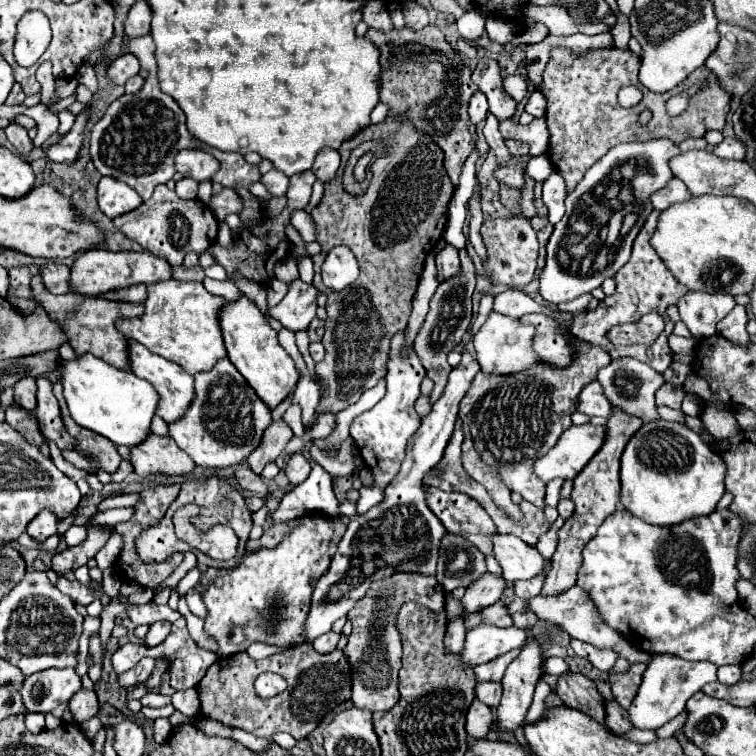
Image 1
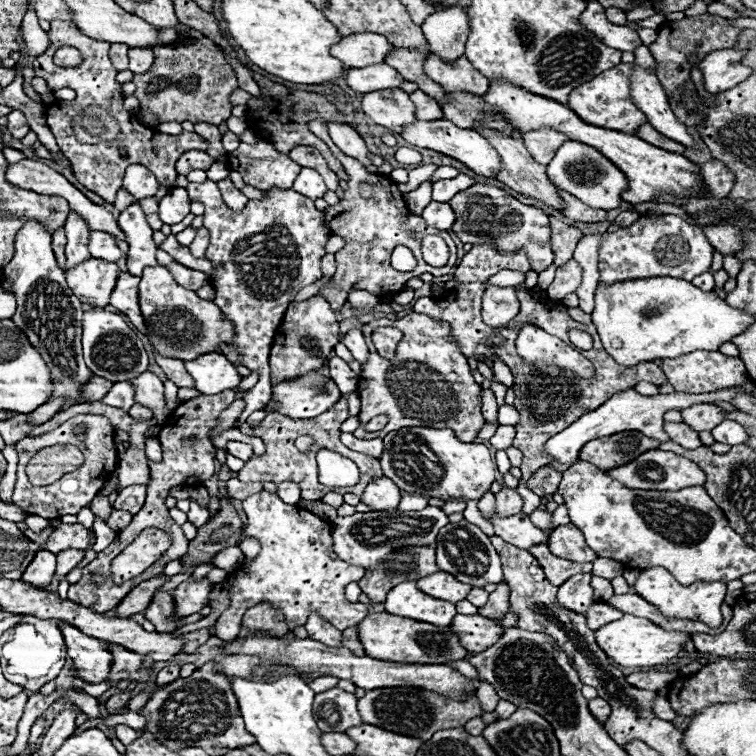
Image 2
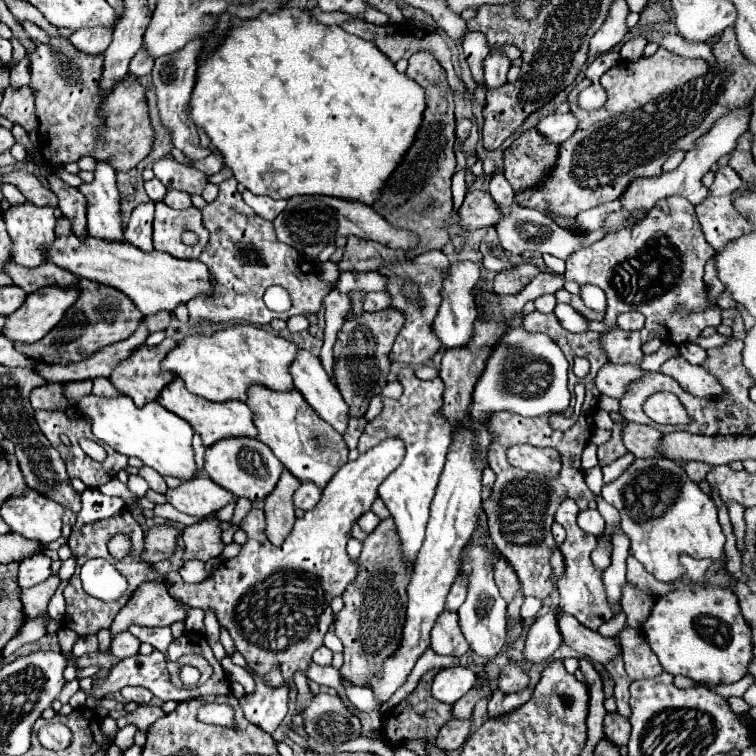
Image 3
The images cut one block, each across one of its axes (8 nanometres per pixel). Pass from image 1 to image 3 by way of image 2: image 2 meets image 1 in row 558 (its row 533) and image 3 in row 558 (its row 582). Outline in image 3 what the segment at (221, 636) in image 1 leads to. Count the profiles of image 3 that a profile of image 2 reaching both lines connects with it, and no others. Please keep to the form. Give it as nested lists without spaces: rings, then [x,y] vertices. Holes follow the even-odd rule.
[[[386,438],[366,454],[360,454],[354,462],[344,464],[322,490],[322,498],[316,508],[296,520],[280,548],[270,544],[264,534],[264,510],[252,508],[240,522],[240,528],[248,536],[246,544],[236,558],[222,562],[210,578],[200,584],[186,584],[178,572],[166,574],[166,590],[170,596],[186,606],[200,608],[204,612],[212,610],[220,626],[230,632],[236,650],[258,674],[256,692],[252,696],[242,696],[240,706],[248,722],[270,734],[282,724],[288,711],[288,684],[268,688],[262,682],[262,676],[280,666],[288,682],[296,670],[308,670],[314,650],[322,646],[324,634],[334,622],[330,608],[332,598],[342,594],[358,572],[358,566],[350,564],[346,554],[352,526],[370,510],[378,496],[378,486],[398,468],[402,456],[402,440]]]

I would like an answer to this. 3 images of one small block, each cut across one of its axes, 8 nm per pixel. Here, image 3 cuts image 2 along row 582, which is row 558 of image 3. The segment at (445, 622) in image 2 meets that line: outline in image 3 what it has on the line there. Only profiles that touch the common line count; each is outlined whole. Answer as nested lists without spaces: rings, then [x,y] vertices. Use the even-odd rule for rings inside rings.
[[[402,366],[402,370],[398,372],[398,378],[404,388],[404,394],[398,400],[384,398],[384,410],[374,420],[368,422],[366,430],[360,436],[358,452],[364,454],[366,450],[370,450],[372,446],[376,446],[380,440],[388,436],[396,436],[406,442],[404,462],[390,474],[390,478],[386,478],[380,484],[378,496],[382,498],[382,502],[392,514],[392,520],[400,538],[402,562],[412,564],[422,546],[426,520],[430,514],[430,500],[434,498],[438,478],[446,462],[448,424],[442,416],[444,382],[440,378],[418,380],[410,366]]]

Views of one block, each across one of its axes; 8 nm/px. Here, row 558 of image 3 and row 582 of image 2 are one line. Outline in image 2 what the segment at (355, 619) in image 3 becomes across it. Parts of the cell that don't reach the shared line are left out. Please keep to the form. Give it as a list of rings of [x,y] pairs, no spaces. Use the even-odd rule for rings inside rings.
[[[434,544],[400,548],[398,552],[386,556],[382,564],[366,568],[366,574],[358,586],[372,602],[384,602],[390,588],[398,586],[400,582],[420,580],[422,576],[438,572],[438,566],[434,564],[434,550]]]

